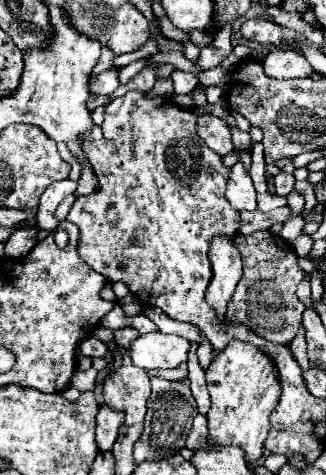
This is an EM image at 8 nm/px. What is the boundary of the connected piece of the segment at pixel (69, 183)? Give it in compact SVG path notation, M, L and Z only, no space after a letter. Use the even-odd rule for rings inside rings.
M59 180L55 184L51 184L43 194L41 194L41 200L39 200L39 206L37 206L37 228L39 230L49 230L53 232L57 228L58 221L54 216L57 206L61 204L61 200L65 196L69 196L73 190L77 188L77 182L73 180Z

